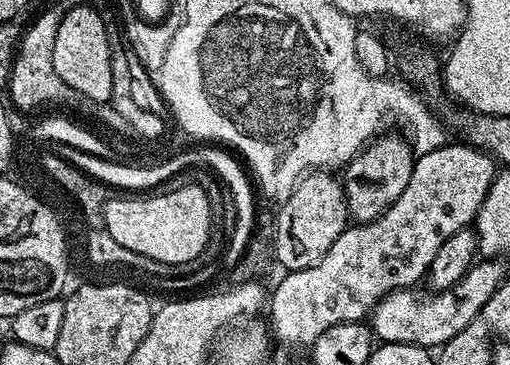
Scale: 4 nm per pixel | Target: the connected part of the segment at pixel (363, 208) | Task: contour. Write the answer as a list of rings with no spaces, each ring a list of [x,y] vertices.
[[[386,132],[377,135],[374,140],[369,140],[342,172],[348,214],[356,224],[374,222],[380,215],[385,214],[401,197],[410,180],[414,149],[409,137],[404,134],[399,136],[396,132]]]

